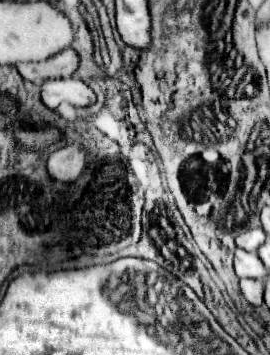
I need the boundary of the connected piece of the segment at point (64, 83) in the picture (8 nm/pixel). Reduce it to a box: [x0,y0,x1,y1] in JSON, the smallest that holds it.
[41,76,97,110]

